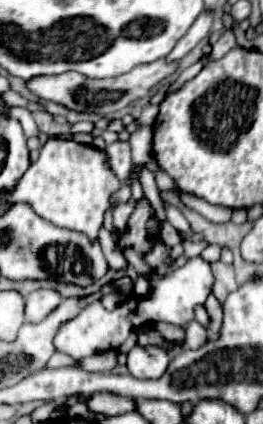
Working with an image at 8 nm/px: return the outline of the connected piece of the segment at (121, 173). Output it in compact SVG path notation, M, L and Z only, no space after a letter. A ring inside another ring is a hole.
M114 142L114 144L106 146L106 152L108 152L108 156L110 156L108 164L110 164L112 170L116 172L116 176L118 176L120 180L126 180L130 168L132 168L130 144L128 144L128 142Z

